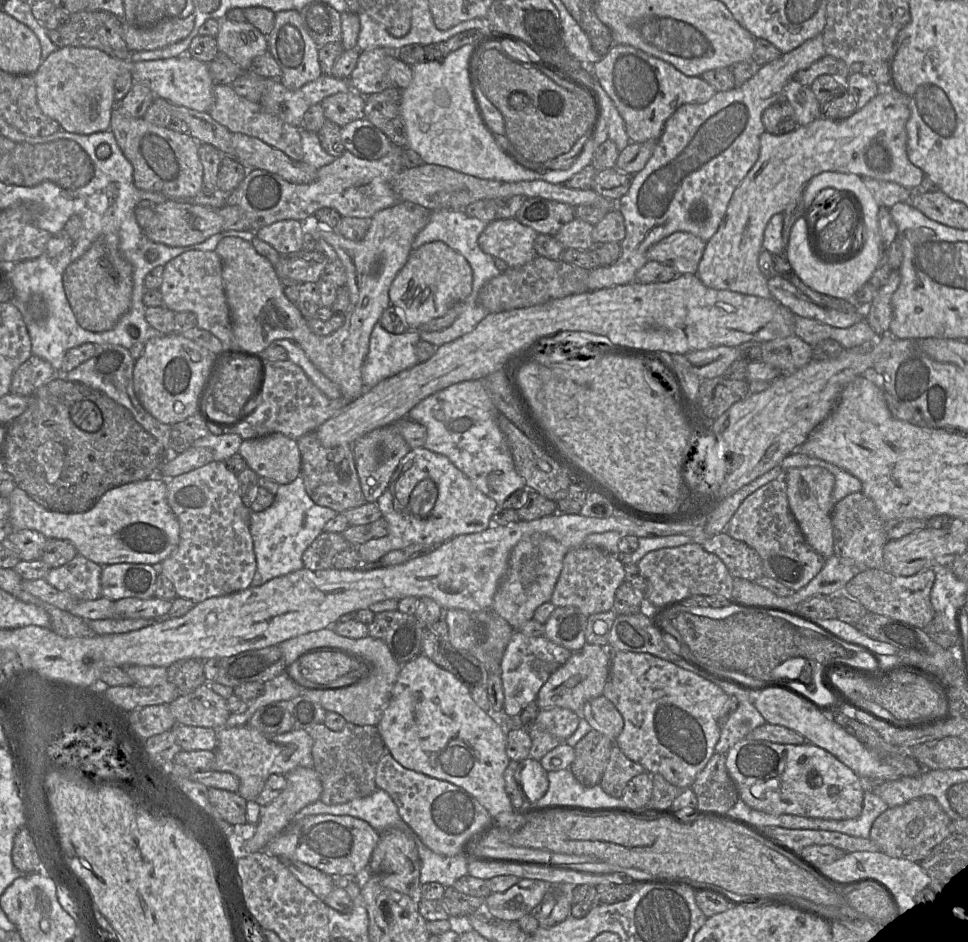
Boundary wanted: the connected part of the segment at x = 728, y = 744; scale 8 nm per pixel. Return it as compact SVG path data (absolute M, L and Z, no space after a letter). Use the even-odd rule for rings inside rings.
M719 680L718 686L728 696L734 696L738 700L737 709L721 728L719 740L715 746L715 753L726 754L734 744L766 721L753 704L753 694Z

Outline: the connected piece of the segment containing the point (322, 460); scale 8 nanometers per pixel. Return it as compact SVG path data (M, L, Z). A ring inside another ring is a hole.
M315 432L302 436L297 443L302 462L300 476L304 480L306 492L315 504L343 513L366 503L351 445L326 448L320 443Z

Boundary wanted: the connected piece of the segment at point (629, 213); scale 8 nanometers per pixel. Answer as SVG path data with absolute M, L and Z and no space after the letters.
M822 34L805 41L802 45L792 50L789 53L782 54L778 59L765 64L756 69L755 74L743 83L741 86L735 87L728 91L717 91L713 97L704 104L683 104L676 109L676 111L667 119L660 137L657 140L656 147L653 151L652 156L646 163L645 167L638 173L633 175L633 180L630 185L628 192L617 201L617 209L621 212L624 218L625 224L625 237L621 241L621 254L619 258L611 265L598 266L590 270L588 278L589 291L596 291L603 288L609 288L617 285L625 285L635 280L637 271L648 261L647 251L648 249L659 242L660 240L668 237L674 232L683 231L689 232L703 241L707 242L718 230L721 220L723 219L729 201L732 197L734 190L742 182L745 176L748 174L750 169L753 167L759 157L760 152L760 136L765 131L765 127L762 123L762 114L766 108L775 103L776 101L783 98L783 90L785 85L794 78L795 74L800 71L807 69L814 62L823 58L826 55L823 44Z

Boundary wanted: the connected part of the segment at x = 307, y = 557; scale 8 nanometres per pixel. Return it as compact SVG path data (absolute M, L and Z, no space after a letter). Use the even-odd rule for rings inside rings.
M322 532L303 553L304 567L312 571L332 568L334 557L349 548L342 533Z

